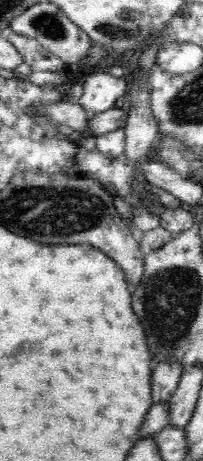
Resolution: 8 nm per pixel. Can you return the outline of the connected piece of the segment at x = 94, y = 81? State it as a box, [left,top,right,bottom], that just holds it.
[80,73,128,115]

